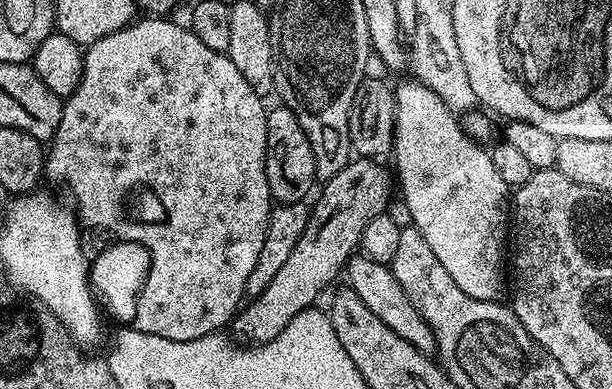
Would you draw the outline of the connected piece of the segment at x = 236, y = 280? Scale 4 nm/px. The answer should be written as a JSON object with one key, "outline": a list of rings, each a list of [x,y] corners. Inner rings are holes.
{"outline":[[[137,18],[122,30],[114,30],[114,34],[106,34],[106,38],[98,38],[87,45],[84,54],[82,82],[78,82],[78,90],[63,101],[62,122],[58,122],[58,130],[53,134],[46,148],[46,176],[56,184],[65,184],[72,195],[71,203],[77,221],[85,229],[88,228],[120,228],[119,234],[125,241],[136,241],[144,244],[152,258],[149,274],[141,286],[137,298],[137,314],[135,328],[146,334],[158,334],[158,338],[170,338],[170,342],[190,342],[194,338],[209,336],[211,332],[220,332],[231,325],[232,317],[240,311],[246,300],[246,278],[250,278],[250,270],[254,270],[254,262],[258,262],[258,254],[262,250],[262,242],[266,242],[266,226],[274,207],[270,194],[270,186],[266,182],[266,118],[268,108],[265,101],[254,90],[250,90],[250,82],[238,74],[238,66],[230,62],[230,58],[218,50],[210,50],[192,32],[191,27],[175,24],[172,18]],[[147,190],[156,196],[162,204],[164,217],[157,224],[124,224],[124,199],[132,191]]]}

